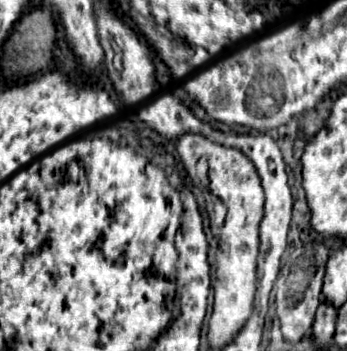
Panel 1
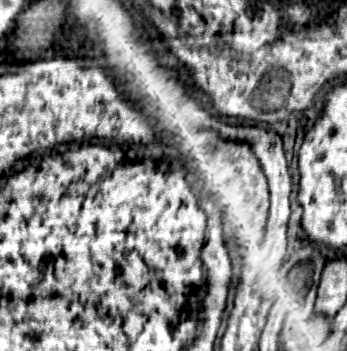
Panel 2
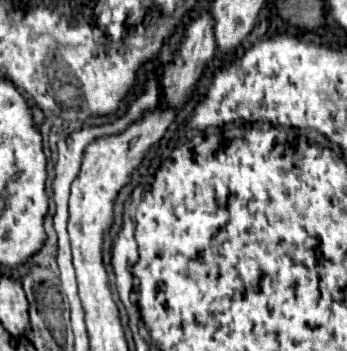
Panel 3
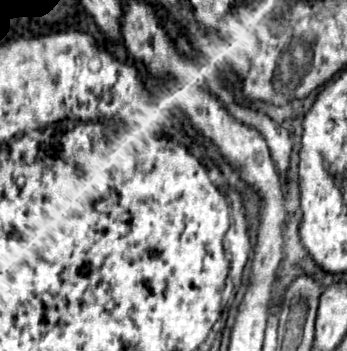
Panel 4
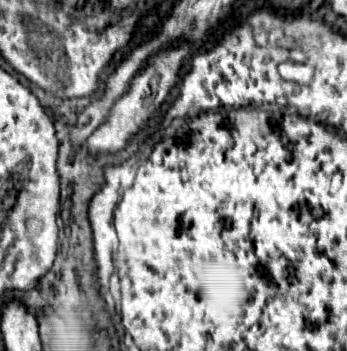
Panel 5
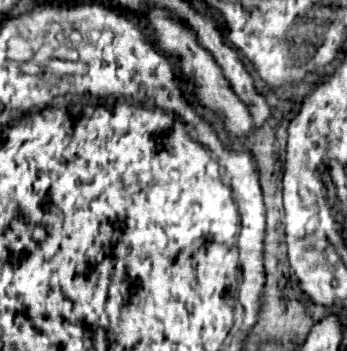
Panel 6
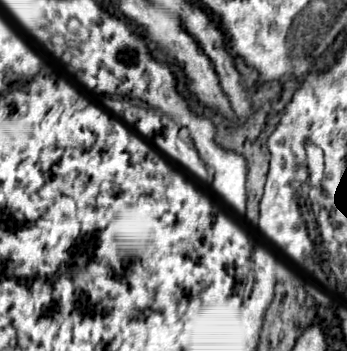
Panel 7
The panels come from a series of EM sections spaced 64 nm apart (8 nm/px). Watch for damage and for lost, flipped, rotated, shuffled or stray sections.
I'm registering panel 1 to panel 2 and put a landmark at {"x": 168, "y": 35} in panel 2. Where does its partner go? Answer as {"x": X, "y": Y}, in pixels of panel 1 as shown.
{"x": 182, "y": 54}

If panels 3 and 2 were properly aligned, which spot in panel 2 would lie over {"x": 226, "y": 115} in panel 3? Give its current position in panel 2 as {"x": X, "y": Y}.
{"x": 125, "y": 122}

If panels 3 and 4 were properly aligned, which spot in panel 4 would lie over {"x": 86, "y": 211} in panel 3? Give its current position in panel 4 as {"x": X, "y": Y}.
{"x": 264, "y": 206}

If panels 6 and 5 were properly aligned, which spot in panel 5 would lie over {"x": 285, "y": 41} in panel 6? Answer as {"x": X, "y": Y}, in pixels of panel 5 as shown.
{"x": 61, "y": 41}

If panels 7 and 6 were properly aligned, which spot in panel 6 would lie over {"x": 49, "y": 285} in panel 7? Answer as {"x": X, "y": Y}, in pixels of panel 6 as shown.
{"x": 52, "y": 315}

